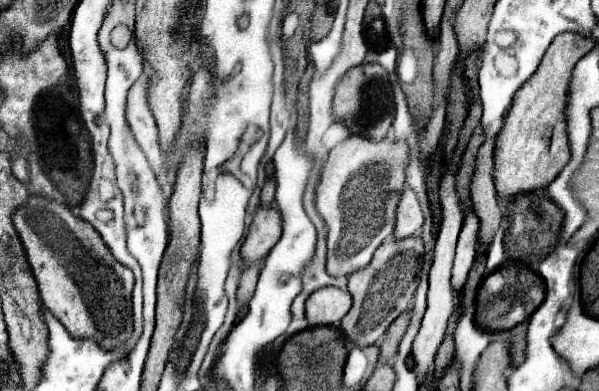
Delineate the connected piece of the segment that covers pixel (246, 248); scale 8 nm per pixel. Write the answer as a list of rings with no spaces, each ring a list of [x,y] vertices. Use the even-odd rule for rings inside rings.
[[[259,206],[249,226],[245,244],[241,246],[245,264],[253,264],[265,258],[269,250],[279,242],[281,232],[281,212],[275,206]]]

